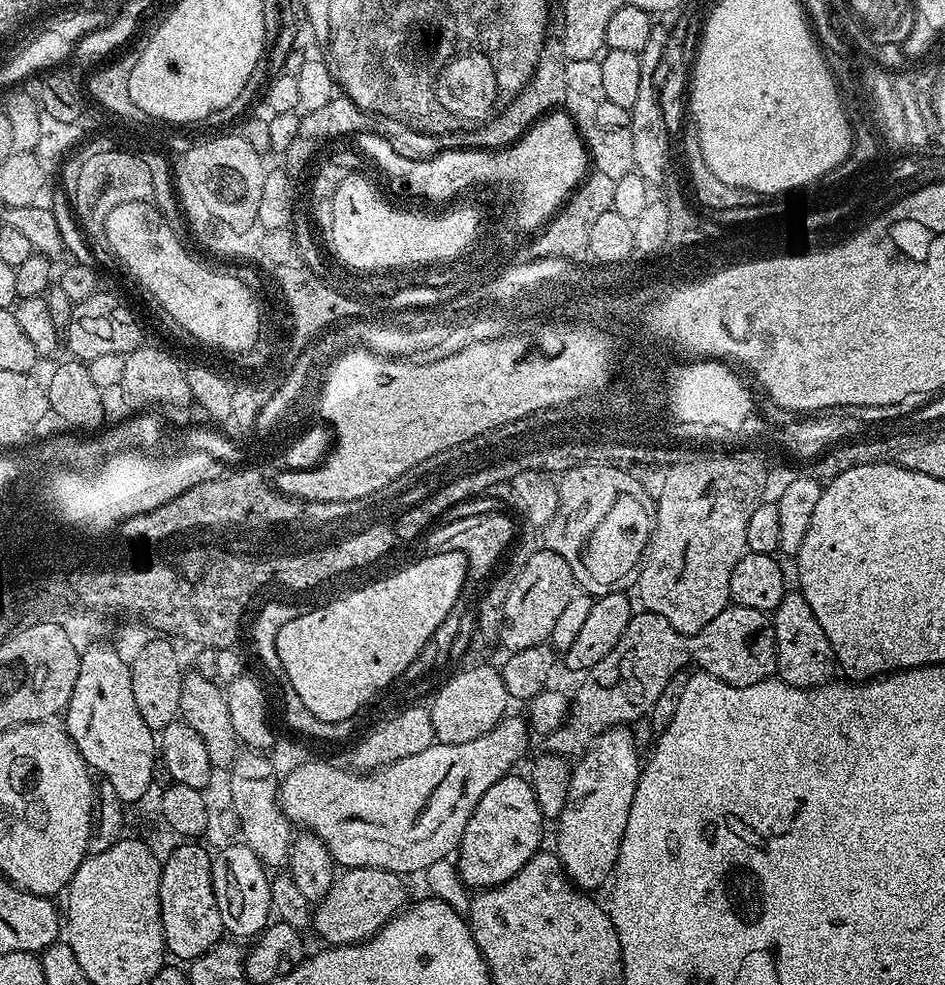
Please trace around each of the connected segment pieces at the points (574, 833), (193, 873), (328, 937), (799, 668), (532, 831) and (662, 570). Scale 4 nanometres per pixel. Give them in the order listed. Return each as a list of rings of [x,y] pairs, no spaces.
[[[628,726],[606,730],[572,764],[570,794],[566,794],[566,806],[562,806],[562,814],[555,821],[554,851],[568,879],[581,890],[593,890],[603,884],[605,887],[616,871],[616,859],[642,767],[642,756],[640,760],[632,731]]]
[[[180,842],[180,845],[163,861],[160,869],[160,913],[162,914],[162,930],[164,931],[164,947],[183,962],[197,960],[206,950],[221,943],[225,935],[222,914],[218,914],[218,902],[214,898],[214,882],[212,881],[211,851],[200,845],[200,842]]]
[[[381,868],[344,870],[336,877],[330,890],[315,905],[312,928],[328,946],[361,944],[379,932],[397,912],[405,907],[401,873]]]
[[[799,590],[785,591],[782,602],[771,613],[771,621],[776,637],[776,667],[779,679],[785,680],[795,688],[817,688],[819,684],[827,684],[833,679],[832,671],[837,671],[836,657],[826,638],[826,630],[818,626],[818,618],[814,618],[814,610],[810,610],[810,602]]]
[[[517,774],[504,776],[486,794],[482,802],[474,806],[470,822],[460,839],[458,867],[460,876],[472,890],[493,888],[518,874],[535,852],[541,851],[540,839],[544,836],[546,817],[538,810],[538,798],[534,798],[531,779],[524,780]]]
[[[737,459],[728,461],[709,461],[708,464],[688,464],[676,468],[669,473],[668,481],[665,481],[664,494],[661,497],[660,512],[656,516],[656,524],[652,527],[652,537],[644,548],[644,559],[638,565],[638,577],[640,576],[640,600],[647,611],[658,614],[674,626],[682,635],[697,635],[708,622],[713,621],[722,610],[730,604],[730,574],[734,574],[734,566],[744,557],[748,551],[746,542],[746,525],[750,523],[750,517],[754,510],[765,499],[766,489],[761,485],[760,465],[755,460]]]

